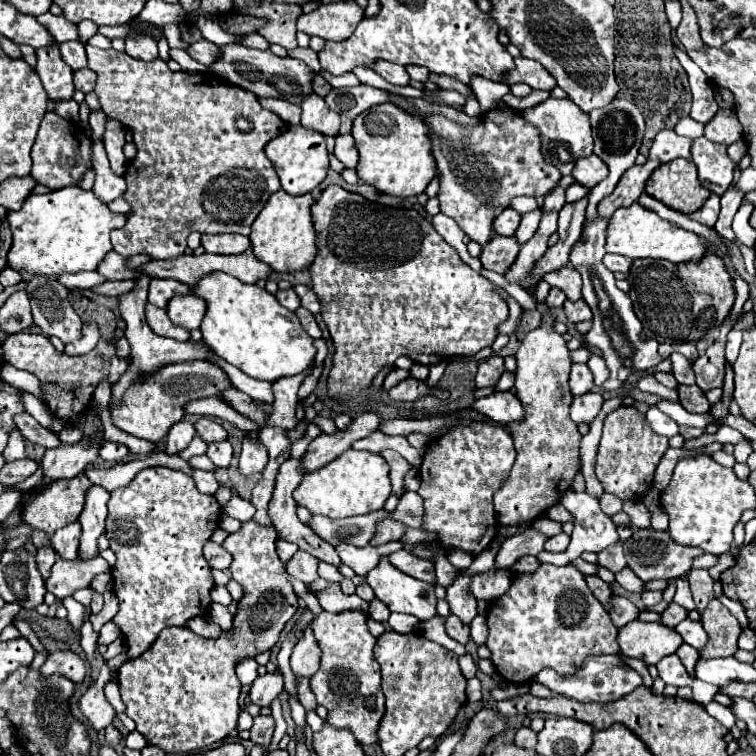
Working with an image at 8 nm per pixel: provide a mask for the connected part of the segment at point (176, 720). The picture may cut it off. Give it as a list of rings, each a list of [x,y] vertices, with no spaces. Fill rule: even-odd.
[[[255,519],[245,521],[241,529],[237,533],[231,533],[223,543],[223,547],[233,555],[233,565],[229,567],[229,571],[245,591],[243,599],[237,603],[233,631],[221,633],[221,637],[213,641],[195,635],[191,629],[169,627],[159,633],[157,641],[147,649],[147,653],[137,659],[129,659],[119,667],[119,689],[121,699],[127,705],[127,715],[135,721],[137,731],[147,739],[149,745],[159,745],[161,749],[165,749],[165,753],[187,753],[217,743],[233,731],[239,717],[241,693],[241,683],[235,675],[235,665],[243,657],[255,657],[257,653],[271,649],[277,643],[285,623],[297,611],[297,595],[291,583],[287,581],[287,573],[275,553],[275,543],[277,531],[273,527],[259,525]]]

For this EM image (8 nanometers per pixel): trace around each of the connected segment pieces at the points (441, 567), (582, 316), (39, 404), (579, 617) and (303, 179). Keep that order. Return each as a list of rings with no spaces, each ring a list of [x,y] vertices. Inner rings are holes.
[[[435,549],[435,551],[437,551],[437,555],[435,555],[437,585],[441,585],[441,587],[445,587],[445,589],[447,589],[447,585],[449,585],[451,581],[455,581],[455,577],[457,577],[459,569],[457,569],[457,567],[453,567],[453,565],[445,559],[445,555],[443,555],[439,549]]]
[[[567,299],[565,305],[563,305],[563,309],[565,309],[567,319],[573,321],[573,323],[579,323],[579,321],[591,321],[591,319],[593,319],[593,313],[591,313],[589,305],[585,305],[583,299],[579,299],[579,301],[569,301],[569,299]]]
[[[23,391],[21,403],[25,405],[25,411],[27,411],[29,415],[33,415],[41,425],[49,425],[49,411],[47,411],[47,405],[45,405],[43,401],[39,401],[35,395]]]
[[[543,563],[533,573],[515,575],[511,581],[511,587],[505,595],[499,599],[493,599],[487,607],[487,649],[491,651],[491,661],[495,665],[495,671],[509,683],[521,685],[531,681],[541,669],[553,667],[561,675],[573,675],[585,657],[589,655],[617,655],[617,627],[611,623],[609,613],[605,607],[595,599],[591,589],[587,587],[585,575],[573,567],[555,567],[549,563]]]
[[[293,125],[265,147],[267,157],[273,161],[277,175],[281,179],[281,187],[291,195],[311,193],[329,171],[329,155],[325,149],[325,137],[319,131],[307,129],[303,125]]]

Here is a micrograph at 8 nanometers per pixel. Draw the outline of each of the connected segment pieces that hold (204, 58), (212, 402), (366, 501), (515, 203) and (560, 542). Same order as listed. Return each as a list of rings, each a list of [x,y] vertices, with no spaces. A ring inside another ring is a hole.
[[[199,39],[197,43],[189,45],[187,53],[189,53],[195,61],[199,61],[199,63],[203,63],[203,65],[211,65],[211,63],[215,63],[215,61],[219,59],[219,45],[209,43],[207,39]]]
[[[221,393],[217,395],[209,395],[205,399],[199,399],[199,401],[191,401],[187,405],[187,413],[199,413],[199,415],[213,415],[213,417],[219,417],[219,419],[225,419],[233,425],[237,425],[241,431],[259,431],[259,425],[253,423],[253,419],[247,419],[245,415],[237,413],[227,401],[223,401],[219,397]]]
[[[347,449],[345,453],[341,453],[341,457],[337,457],[337,461],[331,461],[329,465],[307,473],[293,493],[295,501],[307,507],[311,513],[323,513],[335,519],[379,511],[383,509],[389,495],[391,481],[387,461],[377,453],[357,449]]]
[[[517,197],[511,201],[511,207],[515,207],[519,213],[527,213],[527,211],[533,211],[533,209],[539,209],[537,201],[533,197]]]
[[[559,533],[559,535],[547,539],[547,543],[545,543],[545,551],[553,551],[553,553],[557,553],[557,551],[565,551],[567,545],[569,545],[569,535],[567,535],[567,533]]]

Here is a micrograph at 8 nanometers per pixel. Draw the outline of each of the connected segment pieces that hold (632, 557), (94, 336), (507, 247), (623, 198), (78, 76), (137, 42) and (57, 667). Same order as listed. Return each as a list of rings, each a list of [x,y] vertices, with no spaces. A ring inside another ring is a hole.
[[[633,529],[633,535],[623,543],[623,549],[625,549],[629,569],[643,581],[677,579],[691,569],[691,561],[695,557],[703,555],[703,549],[679,545],[671,539],[669,531],[655,531],[655,529]]]
[[[83,321],[83,335],[81,339],[77,341],[71,341],[67,347],[65,347],[65,353],[69,355],[81,355],[81,353],[89,353],[97,341],[99,341],[101,333],[99,333],[99,327],[95,321]]]
[[[495,235],[495,239],[483,247],[479,259],[485,269],[495,273],[505,273],[515,263],[517,253],[519,253],[519,245],[517,241],[513,241],[513,237]]]
[[[647,159],[645,165],[633,165],[631,169],[627,169],[627,173],[617,183],[617,189],[609,197],[605,197],[605,201],[601,201],[601,205],[599,205],[601,217],[609,219],[615,209],[633,205],[639,199],[639,195],[643,193],[649,175],[659,165],[661,165],[659,159]]]
[[[89,67],[77,69],[75,75],[73,75],[73,79],[75,79],[75,87],[81,89],[83,93],[93,91],[93,87],[95,87],[95,73]]]
[[[127,37],[125,39],[125,53],[133,59],[141,61],[153,61],[157,59],[157,43],[149,37]]]
[[[57,649],[57,651],[49,653],[49,657],[47,657],[45,665],[41,667],[41,671],[45,671],[47,675],[61,671],[73,683],[81,683],[85,679],[87,667],[85,667],[85,661],[77,653],[73,653],[69,649],[65,649],[65,651]]]

